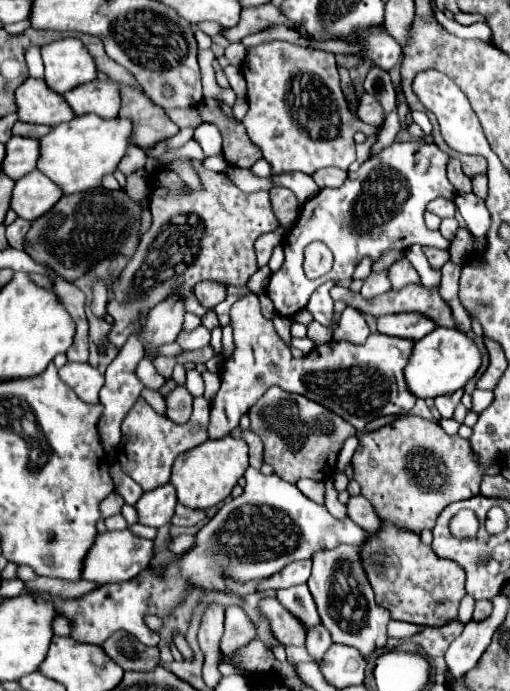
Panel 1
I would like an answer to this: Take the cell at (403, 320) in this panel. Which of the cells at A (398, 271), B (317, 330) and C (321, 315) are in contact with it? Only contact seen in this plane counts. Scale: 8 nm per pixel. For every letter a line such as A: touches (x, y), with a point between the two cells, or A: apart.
A: apart
B: apart
C: apart

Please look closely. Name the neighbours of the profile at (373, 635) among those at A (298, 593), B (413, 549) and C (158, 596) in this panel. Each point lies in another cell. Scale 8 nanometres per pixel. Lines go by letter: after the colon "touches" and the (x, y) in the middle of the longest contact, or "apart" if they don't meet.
A: touches (314, 602)
B: touches (372, 586)
C: touches (334, 547)

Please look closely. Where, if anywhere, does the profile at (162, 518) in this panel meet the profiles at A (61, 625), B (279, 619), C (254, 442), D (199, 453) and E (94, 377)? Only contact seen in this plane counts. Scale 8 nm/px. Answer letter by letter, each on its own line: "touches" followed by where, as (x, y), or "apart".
A: apart
B: apart
C: apart
D: touches (175, 491)
E: apart

